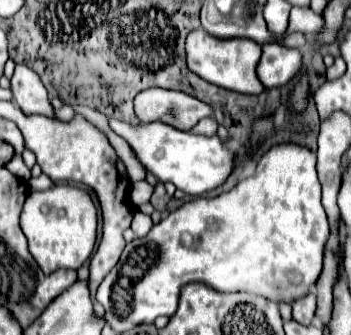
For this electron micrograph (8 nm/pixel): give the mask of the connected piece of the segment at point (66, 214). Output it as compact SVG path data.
M54 185L46 191L30 191L20 215L20 227L28 239L28 251L50 275L56 269L80 269L92 255L96 243L98 215L90 195L72 185Z

